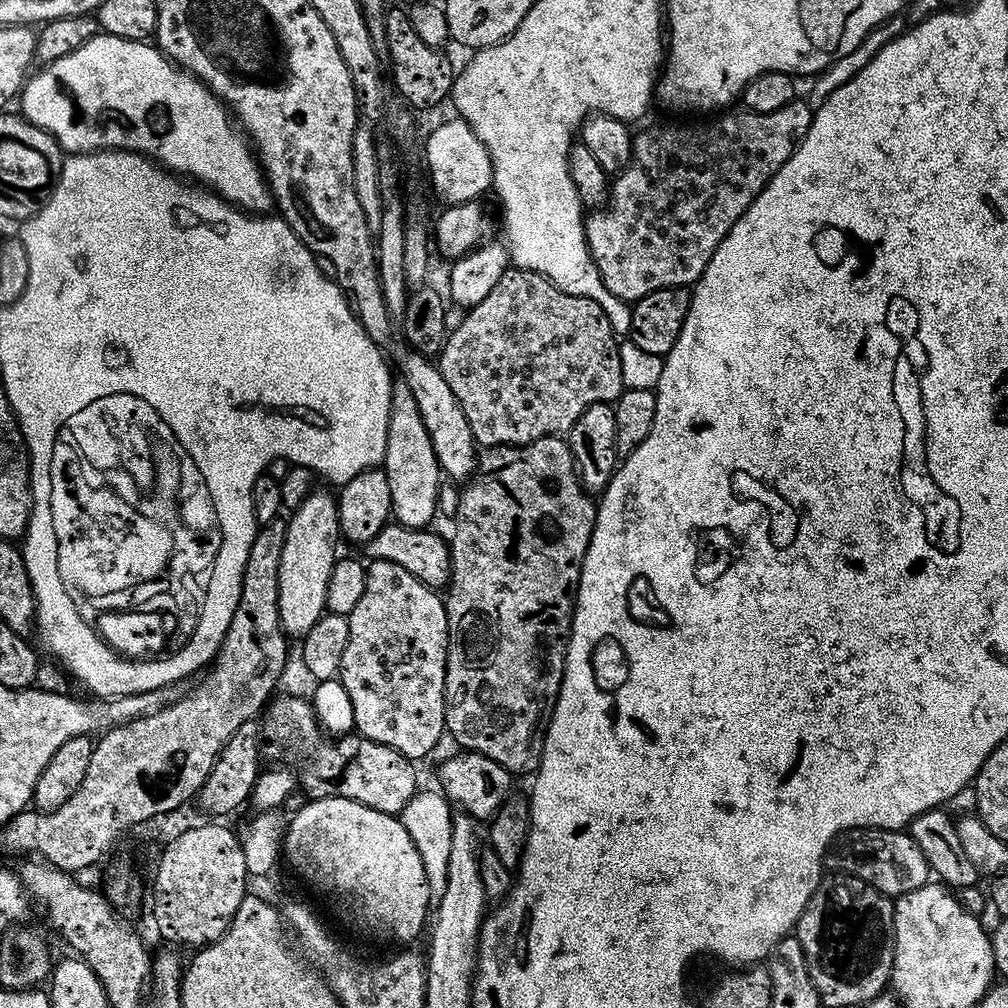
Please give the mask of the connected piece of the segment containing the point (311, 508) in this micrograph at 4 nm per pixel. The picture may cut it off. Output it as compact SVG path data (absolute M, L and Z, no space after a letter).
M316 492L305 499L289 519L288 534L278 554L280 627L289 637L310 635L316 623L325 619L328 581L336 563L331 538L338 524L335 508L333 499L323 498Z

